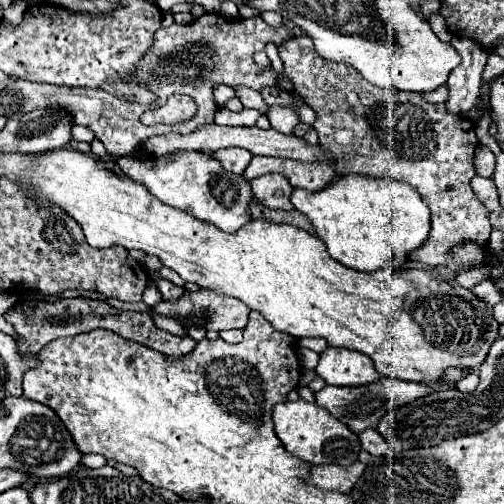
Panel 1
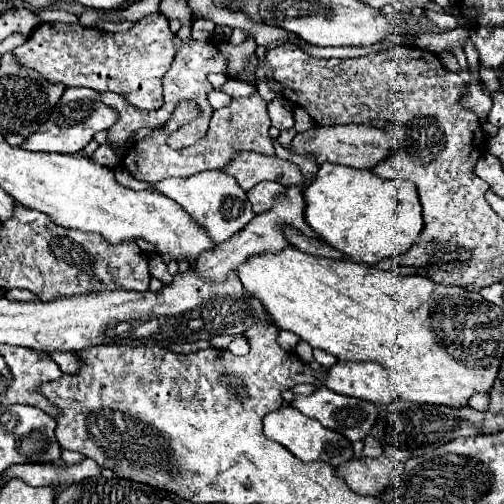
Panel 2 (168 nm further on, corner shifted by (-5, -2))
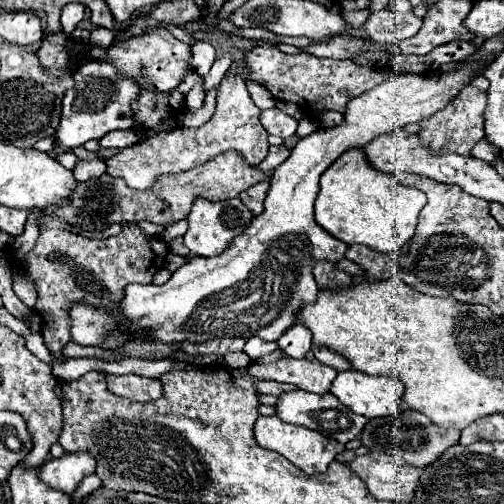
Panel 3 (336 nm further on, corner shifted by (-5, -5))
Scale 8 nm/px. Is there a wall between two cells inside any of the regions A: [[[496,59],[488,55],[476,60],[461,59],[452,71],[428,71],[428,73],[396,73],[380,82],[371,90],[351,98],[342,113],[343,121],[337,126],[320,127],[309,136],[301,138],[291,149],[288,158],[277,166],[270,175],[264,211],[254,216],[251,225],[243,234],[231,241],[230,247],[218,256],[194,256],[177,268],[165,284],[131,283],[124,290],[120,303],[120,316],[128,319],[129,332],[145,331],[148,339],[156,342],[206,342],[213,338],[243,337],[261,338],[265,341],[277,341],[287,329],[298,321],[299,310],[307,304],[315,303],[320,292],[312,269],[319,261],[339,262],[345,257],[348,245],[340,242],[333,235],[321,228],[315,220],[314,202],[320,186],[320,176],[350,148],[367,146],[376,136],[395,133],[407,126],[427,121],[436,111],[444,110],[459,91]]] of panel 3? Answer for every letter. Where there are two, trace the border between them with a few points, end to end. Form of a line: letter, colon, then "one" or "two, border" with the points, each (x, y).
A: one

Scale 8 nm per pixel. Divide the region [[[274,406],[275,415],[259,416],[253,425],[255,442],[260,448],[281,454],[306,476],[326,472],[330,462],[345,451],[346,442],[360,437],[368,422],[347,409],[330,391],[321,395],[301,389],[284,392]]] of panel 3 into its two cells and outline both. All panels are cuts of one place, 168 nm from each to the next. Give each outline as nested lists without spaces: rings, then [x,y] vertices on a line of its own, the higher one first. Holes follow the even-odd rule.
[[[292,390],[280,394],[275,406],[275,415],[277,415],[286,424],[295,424],[305,426],[310,430],[315,430],[318,434],[324,434],[329,439],[341,442],[345,445],[357,437],[360,437],[361,431],[367,425],[368,419],[347,409],[347,406],[341,404],[331,392],[316,394],[306,392],[306,390]]]
[[[277,415],[259,416],[253,425],[253,434],[255,442],[260,448],[281,454],[306,476],[326,472],[330,462],[333,462],[336,456],[346,449],[341,442],[329,439],[324,434],[318,434],[315,430],[310,430],[305,426],[286,424]]]

